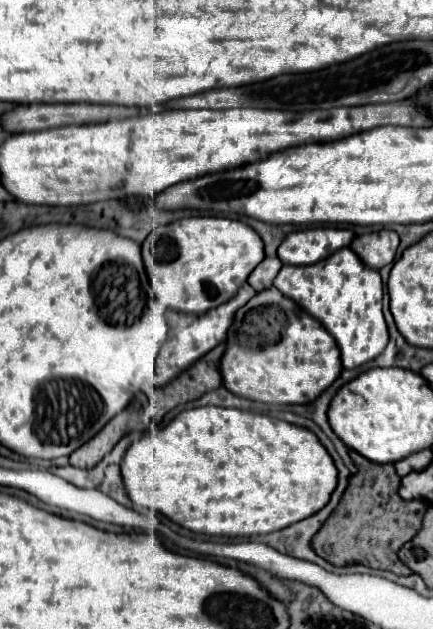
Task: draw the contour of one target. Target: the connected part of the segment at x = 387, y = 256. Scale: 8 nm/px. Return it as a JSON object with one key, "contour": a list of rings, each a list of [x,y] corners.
{"contour":[[[381,230],[381,232],[369,232],[363,236],[357,236],[351,244],[353,252],[373,270],[381,270],[385,264],[393,262],[399,246],[399,236],[393,230]]]}

